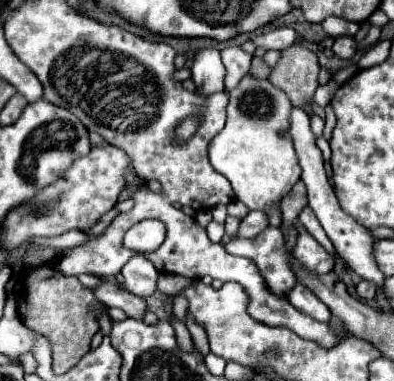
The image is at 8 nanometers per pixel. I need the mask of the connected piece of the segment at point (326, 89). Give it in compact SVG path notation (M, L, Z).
M331 79L325 85L319 85L316 89L313 101L320 107L325 108L329 104L330 97L336 92L339 85Z

